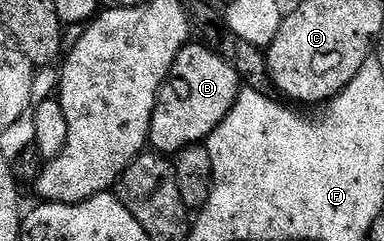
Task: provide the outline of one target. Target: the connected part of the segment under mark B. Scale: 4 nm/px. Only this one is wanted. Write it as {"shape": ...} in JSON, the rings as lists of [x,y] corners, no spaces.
{"shape":[[[186,44],[175,56],[171,72],[157,94],[155,112],[151,116],[149,146],[162,156],[175,156],[188,146],[204,143],[231,112],[243,80],[219,56],[204,44]]]}

